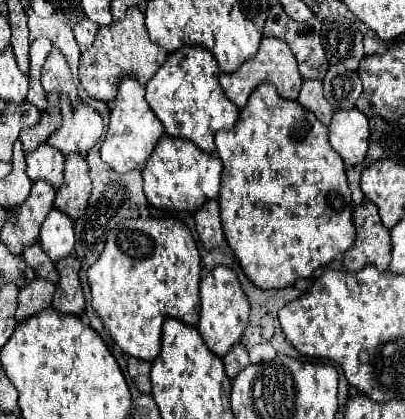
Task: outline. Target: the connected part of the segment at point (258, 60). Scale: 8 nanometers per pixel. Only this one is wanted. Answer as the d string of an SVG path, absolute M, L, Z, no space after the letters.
M274 37L262 39L258 53L256 53L252 59L248 59L236 73L232 73L232 75L220 75L220 85L222 85L224 93L226 93L226 97L228 97L234 105L238 105L240 109L244 109L248 95L250 95L260 83L272 83L272 85L276 87L278 95L284 97L284 99L296 99L298 93L300 93L302 75L300 75L300 71L298 71L298 63L296 63L290 47L288 47L286 43L282 43L280 39L274 39Z

